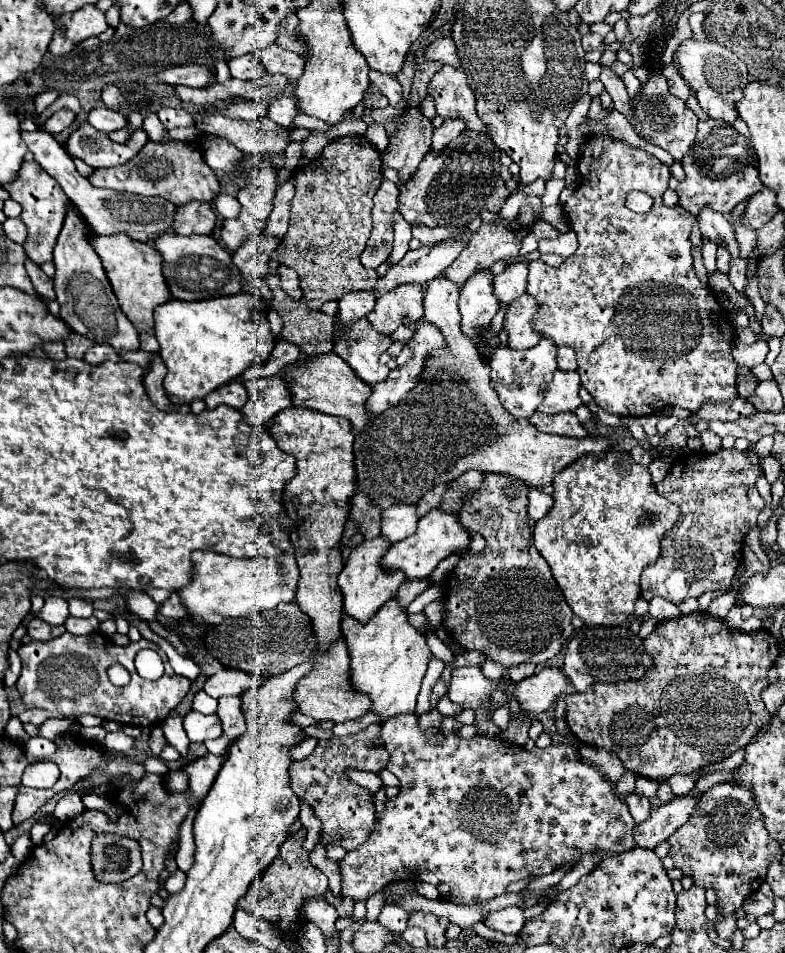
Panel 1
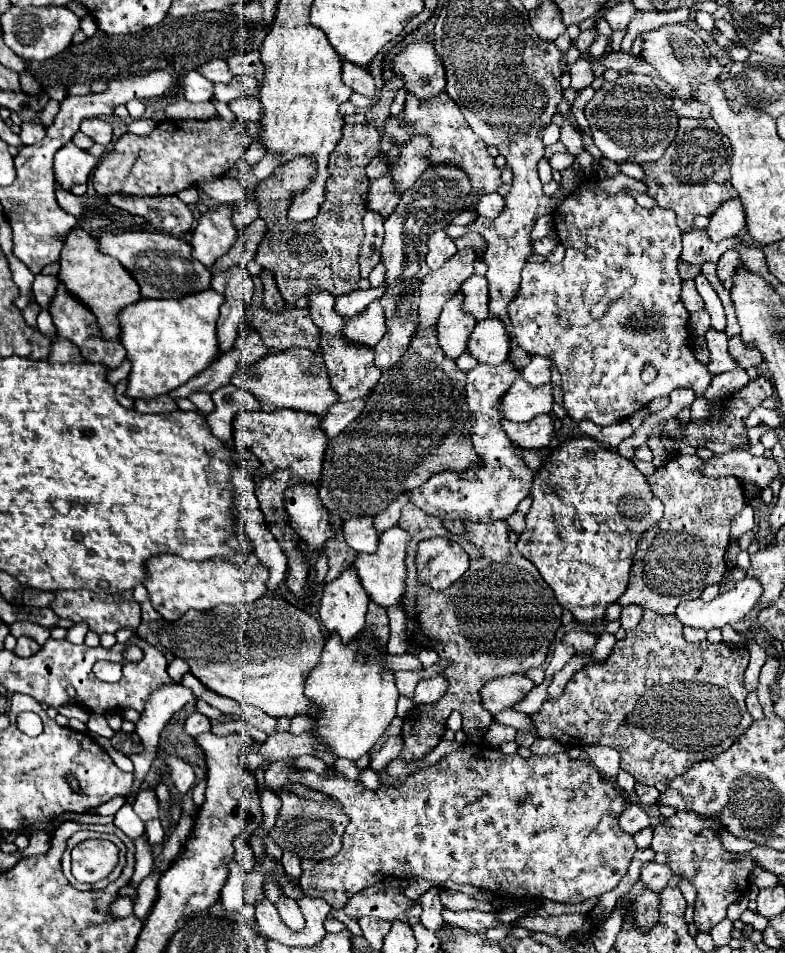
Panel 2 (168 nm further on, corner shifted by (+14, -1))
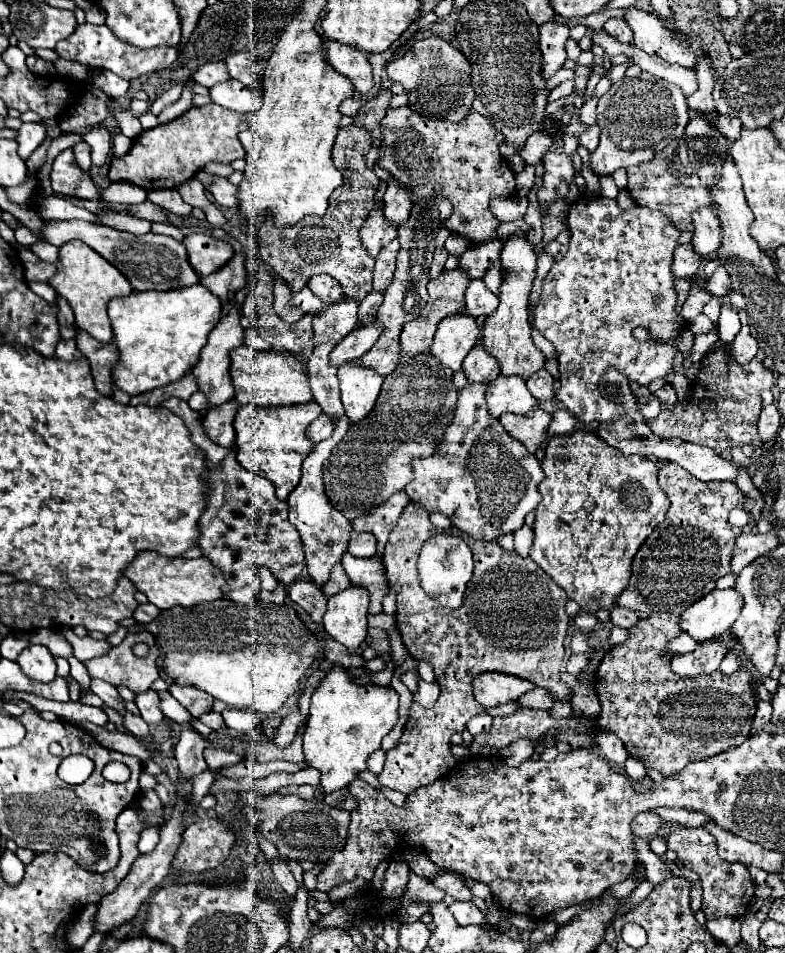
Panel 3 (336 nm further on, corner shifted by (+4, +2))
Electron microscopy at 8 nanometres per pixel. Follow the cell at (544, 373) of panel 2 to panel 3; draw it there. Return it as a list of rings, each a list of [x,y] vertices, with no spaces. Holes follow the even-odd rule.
[[[540,369],[526,381],[528,391],[538,399],[538,401],[550,401],[554,397],[554,379],[546,369]]]

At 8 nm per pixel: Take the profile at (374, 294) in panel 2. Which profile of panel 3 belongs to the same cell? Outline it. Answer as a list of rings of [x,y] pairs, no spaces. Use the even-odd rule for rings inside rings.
[[[346,299],[344,303],[332,305],[326,313],[314,315],[312,329],[314,329],[314,345],[322,343],[340,343],[352,329],[358,327],[358,301]]]

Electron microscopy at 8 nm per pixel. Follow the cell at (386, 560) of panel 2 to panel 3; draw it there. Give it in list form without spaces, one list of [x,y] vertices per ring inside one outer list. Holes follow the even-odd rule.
[[[346,553],[342,557],[342,567],[350,579],[350,585],[358,585],[368,591],[368,595],[370,595],[368,615],[382,613],[382,599],[386,595],[388,581],[386,581],[386,571],[384,571],[380,555],[376,555],[372,559],[358,559],[358,557],[350,557]]]

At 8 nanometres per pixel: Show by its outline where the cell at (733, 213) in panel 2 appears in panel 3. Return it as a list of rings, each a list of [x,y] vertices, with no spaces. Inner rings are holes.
[[[704,207],[692,213],[692,249],[700,257],[708,257],[720,245],[720,225],[714,217],[714,209]]]

